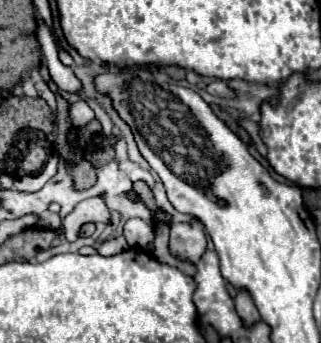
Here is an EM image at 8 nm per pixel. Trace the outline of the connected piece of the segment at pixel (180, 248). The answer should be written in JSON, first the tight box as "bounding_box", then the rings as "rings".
{"bounding_box":[170,219,206,263],"rings":[[[200,219],[192,223],[174,223],[170,227],[170,251],[180,259],[196,263],[206,251],[206,231]]]}

